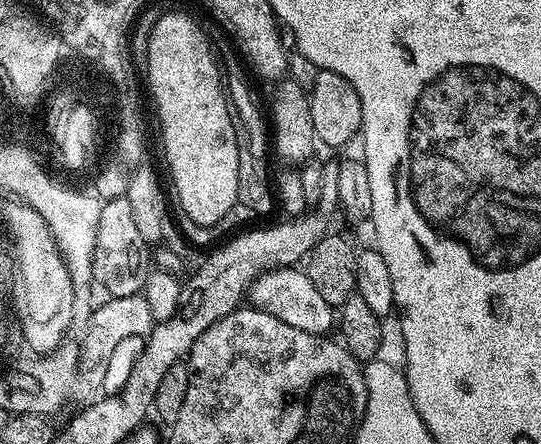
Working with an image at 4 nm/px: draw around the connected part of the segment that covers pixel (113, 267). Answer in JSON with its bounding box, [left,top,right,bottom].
[94,197,149,299]

